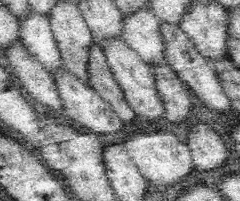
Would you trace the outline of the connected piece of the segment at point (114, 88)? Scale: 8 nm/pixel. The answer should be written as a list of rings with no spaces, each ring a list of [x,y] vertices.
[[[93,45],[90,57],[90,82],[96,92],[111,106],[111,109],[121,118],[123,125],[137,125],[138,115],[128,104],[125,94],[109,69],[107,56],[101,48]]]

